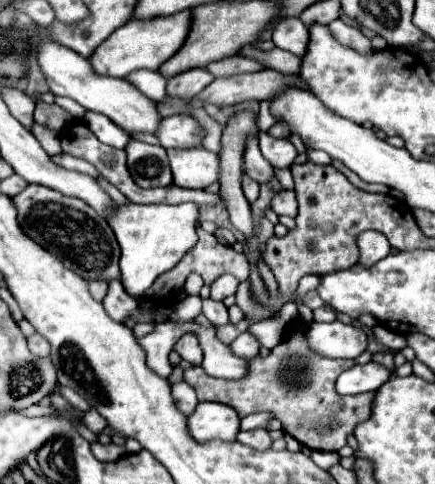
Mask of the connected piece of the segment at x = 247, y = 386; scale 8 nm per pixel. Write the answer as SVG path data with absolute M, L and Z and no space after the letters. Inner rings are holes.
M304 328L292 330L294 336L278 344L266 358L258 356L250 362L250 374L242 380L210 378L202 366L184 370L184 380L196 390L198 400L220 402L232 406L240 418L254 412L272 412L282 422L284 430L294 436L300 444L312 450L336 452L346 446L348 436L354 428L370 418L370 406L376 392L340 396L334 390L338 374L354 366L354 360L332 360L316 354L304 336Z

